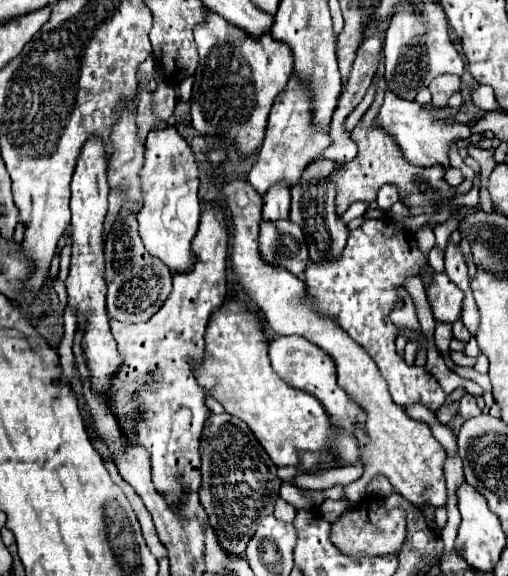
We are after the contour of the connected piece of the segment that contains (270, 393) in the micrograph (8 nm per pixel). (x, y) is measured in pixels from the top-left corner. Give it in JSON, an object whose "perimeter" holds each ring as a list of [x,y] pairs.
{"perimeter":[[[226,300],[216,312],[212,312],[204,338],[204,356],[194,366],[198,384],[206,388],[206,392],[216,398],[228,414],[248,424],[272,462],[280,468],[300,468],[298,450],[320,452],[328,446],[330,450],[336,450],[340,464],[360,462],[356,438],[340,428],[332,428],[328,414],[312,394],[288,386],[272,370],[268,360],[268,336],[264,334],[260,316],[244,302]]]}

